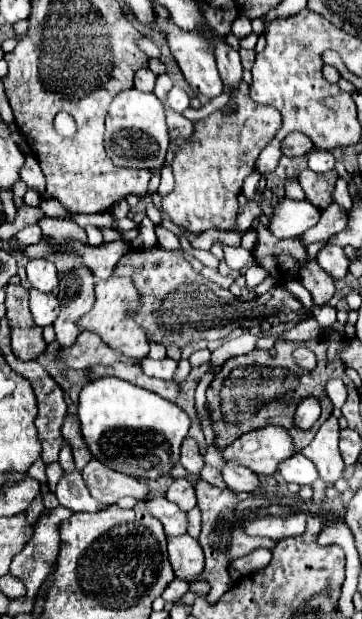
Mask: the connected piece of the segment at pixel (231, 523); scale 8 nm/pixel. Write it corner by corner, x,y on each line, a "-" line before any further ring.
206,480
196,482
196,496
198,496
198,508
202,512
202,532
198,536
198,544
204,550
206,556
206,566
202,570
202,574
194,580
194,582
208,582
210,584
210,594
206,596
208,602
216,602
224,592
228,592
232,588
232,580
228,578
228,568
232,560
238,560
250,552
254,552
256,548
268,548
274,550
276,542
272,538
254,538
248,536
242,526
238,526
238,520
234,516
234,506
240,502
238,494
234,494
232,490
226,488
218,488
208,484

